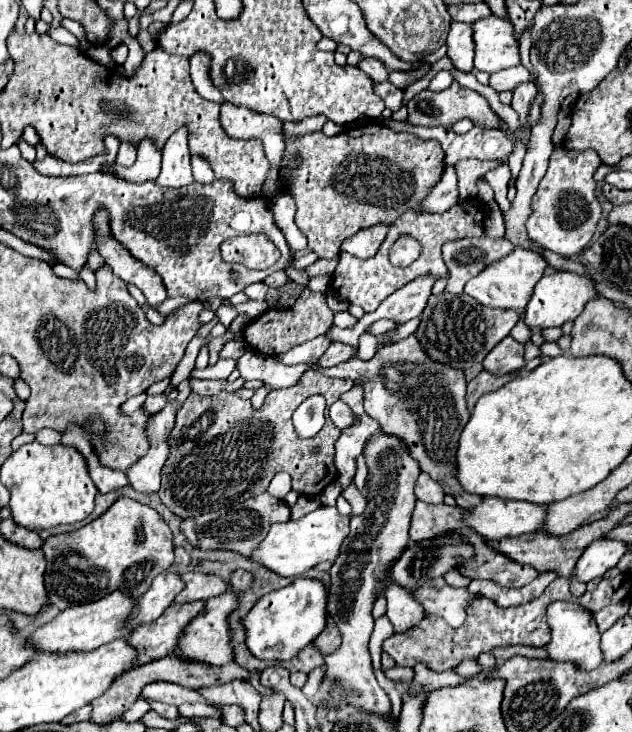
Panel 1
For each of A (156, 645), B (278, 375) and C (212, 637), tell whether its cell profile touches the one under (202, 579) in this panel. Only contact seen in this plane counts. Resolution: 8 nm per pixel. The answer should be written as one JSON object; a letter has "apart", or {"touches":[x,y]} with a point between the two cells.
{"A":{"touches":[189,601]},"B":"apart","C":{"touches":[218,595]}}

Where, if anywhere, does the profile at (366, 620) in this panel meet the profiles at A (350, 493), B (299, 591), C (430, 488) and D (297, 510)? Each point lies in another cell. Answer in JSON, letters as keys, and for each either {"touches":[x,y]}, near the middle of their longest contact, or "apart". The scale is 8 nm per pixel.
{"A":{"touches":[365,506]},"B":{"touches":[328,600]},"C":{"touches":[415,485]},"D":"apart"}

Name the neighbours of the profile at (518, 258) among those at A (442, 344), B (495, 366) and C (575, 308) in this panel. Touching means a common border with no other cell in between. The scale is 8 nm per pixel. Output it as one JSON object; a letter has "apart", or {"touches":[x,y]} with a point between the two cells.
{"A":{"touches":[494,308]},"B":{"touches":[517,340]},"C":{"touches":[527,304]}}

